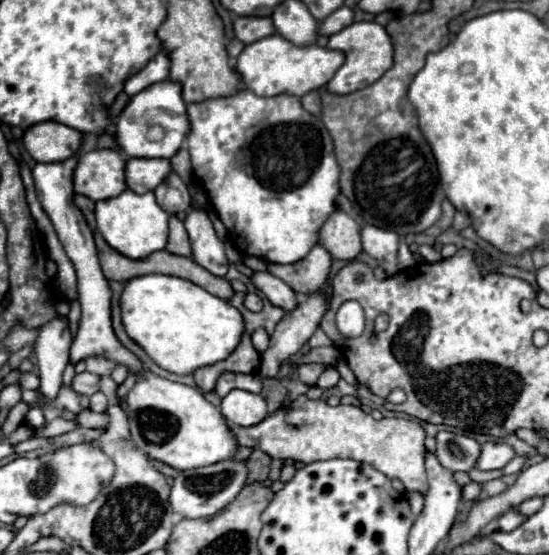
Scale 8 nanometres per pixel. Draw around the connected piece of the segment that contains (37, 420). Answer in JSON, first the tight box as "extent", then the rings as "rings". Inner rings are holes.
{"extent":[27,407,45,429],"rings":[[[31,407],[31,409],[29,409],[29,413],[27,413],[27,423],[29,423],[33,429],[39,429],[39,427],[45,425],[45,417],[43,417],[43,413],[41,413],[39,407]]]}

